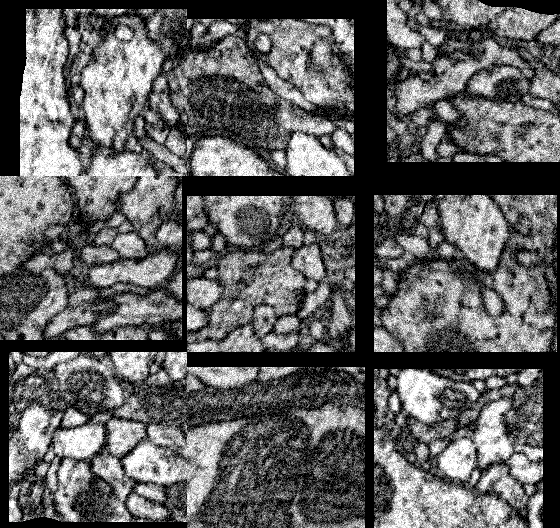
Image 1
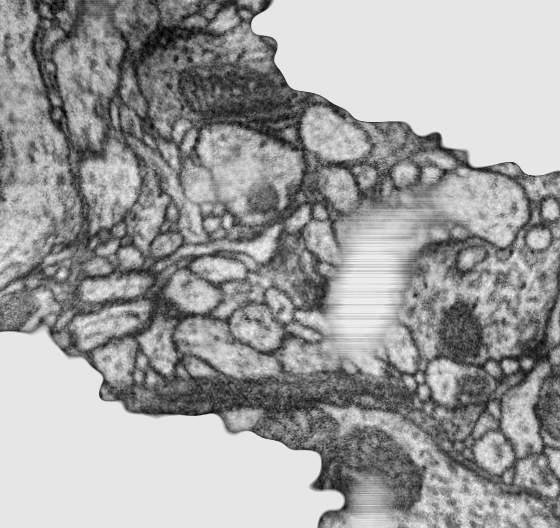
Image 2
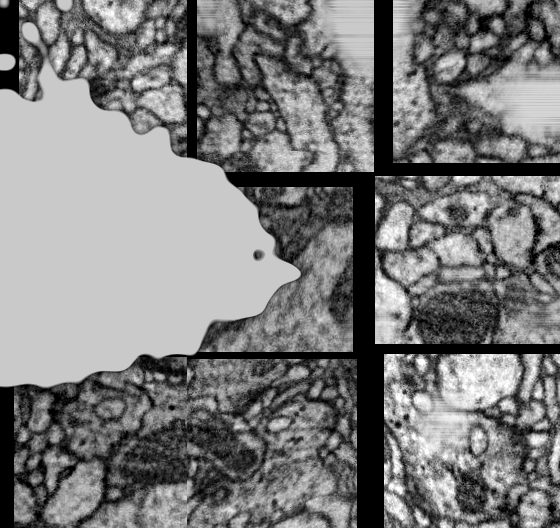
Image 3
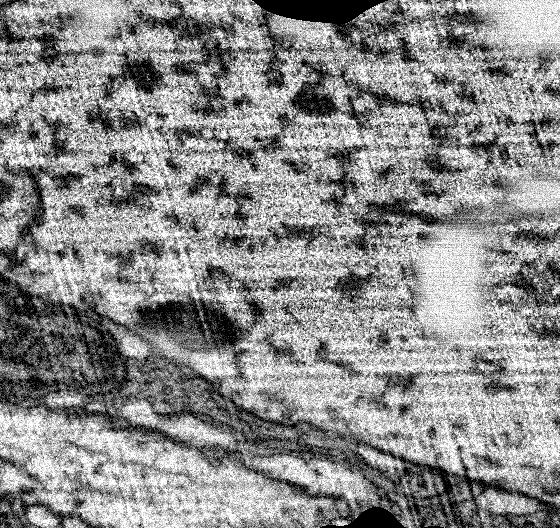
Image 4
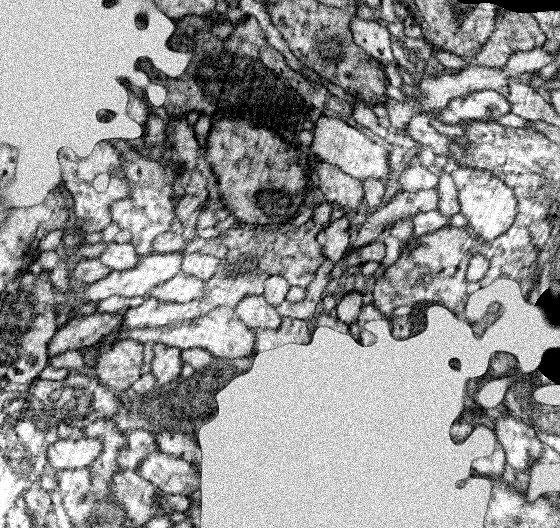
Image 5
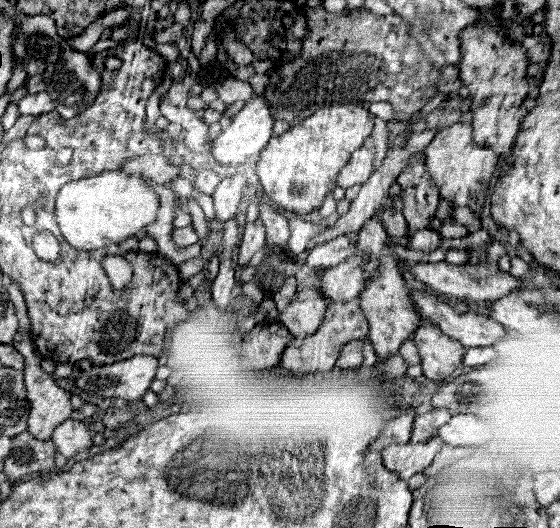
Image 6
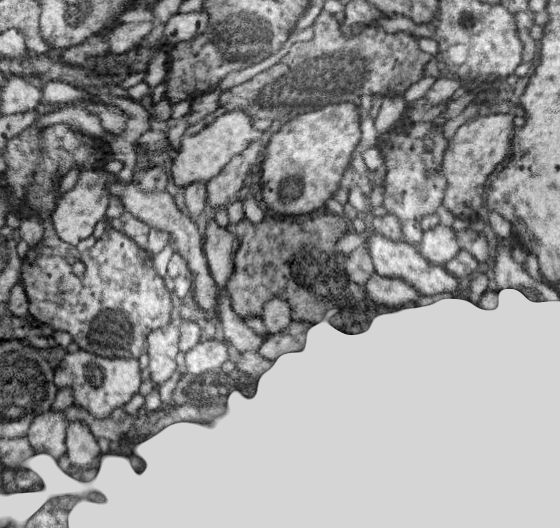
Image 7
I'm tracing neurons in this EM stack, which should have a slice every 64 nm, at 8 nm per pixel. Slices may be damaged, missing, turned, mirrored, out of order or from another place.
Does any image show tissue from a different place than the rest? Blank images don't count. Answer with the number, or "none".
4

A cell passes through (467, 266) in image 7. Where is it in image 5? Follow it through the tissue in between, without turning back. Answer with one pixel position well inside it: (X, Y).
(88, 272)

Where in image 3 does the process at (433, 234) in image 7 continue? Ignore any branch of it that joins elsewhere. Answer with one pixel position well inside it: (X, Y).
(448, 68)

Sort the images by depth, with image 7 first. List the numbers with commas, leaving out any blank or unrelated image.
7, 5, 1, 2, 6, 3

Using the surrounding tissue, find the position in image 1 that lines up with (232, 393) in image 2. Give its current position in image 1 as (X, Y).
(214, 404)

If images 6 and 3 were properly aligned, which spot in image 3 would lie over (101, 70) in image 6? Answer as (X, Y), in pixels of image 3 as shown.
(267, 433)

